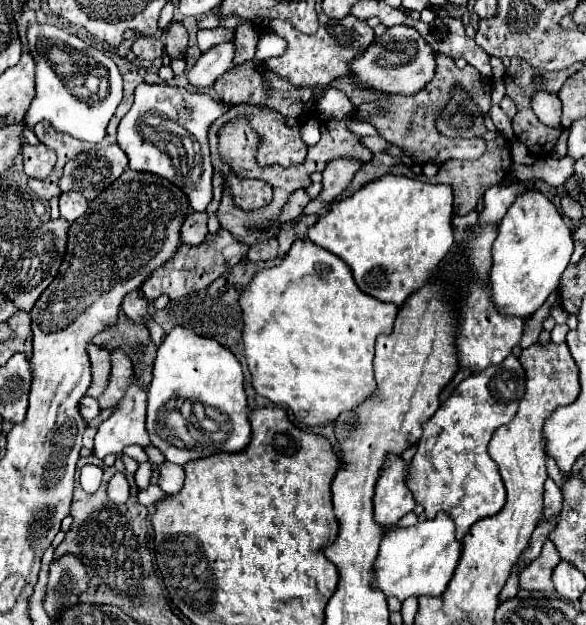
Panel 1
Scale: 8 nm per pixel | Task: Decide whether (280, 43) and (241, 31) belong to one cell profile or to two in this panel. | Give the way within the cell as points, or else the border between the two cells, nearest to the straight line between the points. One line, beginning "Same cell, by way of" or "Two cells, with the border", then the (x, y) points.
Two cells, with the border (253, 60), (258, 49), (257, 46), (260, 40), (259, 38), (261, 30)

